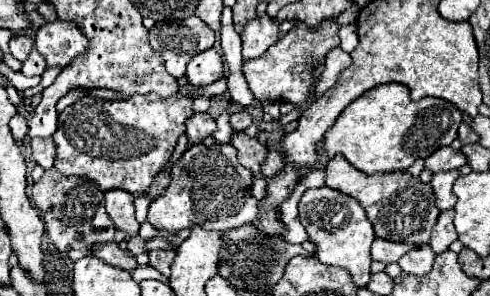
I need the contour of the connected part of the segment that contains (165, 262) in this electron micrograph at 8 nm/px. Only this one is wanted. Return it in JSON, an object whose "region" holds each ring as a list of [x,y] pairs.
{"region":[[[157,249],[157,251],[149,251],[149,265],[155,267],[159,273],[163,273],[165,277],[169,277],[171,273],[171,261],[175,259],[175,251],[173,249]]]}

